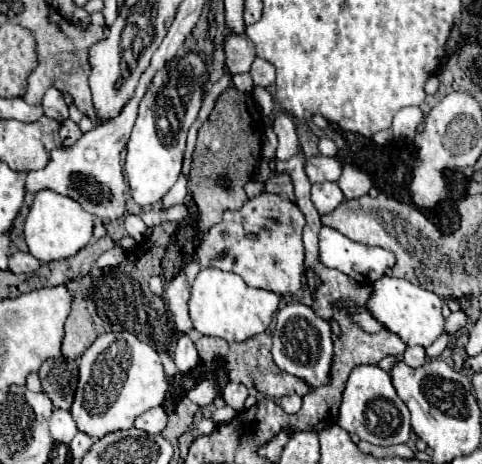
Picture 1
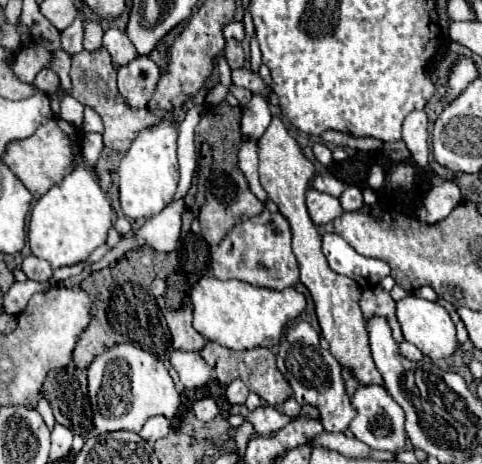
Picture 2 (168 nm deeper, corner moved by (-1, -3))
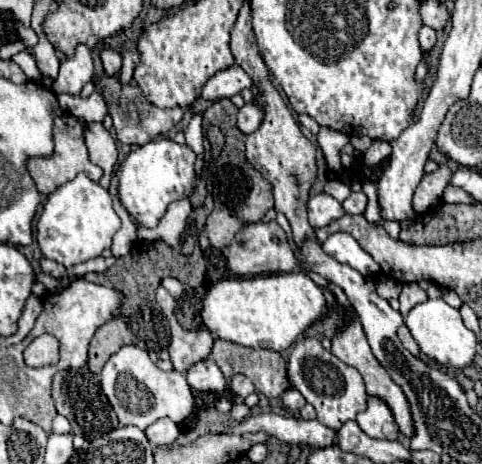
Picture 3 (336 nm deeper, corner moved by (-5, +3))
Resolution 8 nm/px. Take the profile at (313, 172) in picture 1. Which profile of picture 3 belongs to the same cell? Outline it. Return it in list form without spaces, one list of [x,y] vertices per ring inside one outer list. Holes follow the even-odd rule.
[[[328,180],[324,184],[324,192],[330,194],[330,196],[334,196],[338,202],[344,202],[348,198],[348,194],[350,194],[350,186],[344,184],[344,182],[340,182],[340,180]]]

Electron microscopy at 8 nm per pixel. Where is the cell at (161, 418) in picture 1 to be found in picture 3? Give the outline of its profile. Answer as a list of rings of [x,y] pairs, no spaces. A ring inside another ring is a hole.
[[[160,418],[146,428],[146,436],[156,446],[170,446],[180,436],[180,430],[176,422],[170,422],[170,418]]]

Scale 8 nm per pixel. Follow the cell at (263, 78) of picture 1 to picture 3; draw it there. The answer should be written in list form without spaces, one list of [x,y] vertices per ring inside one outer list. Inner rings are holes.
[[[234,64],[226,70],[220,70],[218,74],[214,74],[202,88],[200,96],[206,100],[230,98],[230,96],[238,94],[242,88],[250,88],[250,86],[252,86],[252,78],[240,66]]]

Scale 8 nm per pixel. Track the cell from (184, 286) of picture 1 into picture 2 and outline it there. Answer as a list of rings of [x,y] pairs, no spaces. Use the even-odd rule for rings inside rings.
[[[158,298],[160,312],[164,314],[168,322],[168,330],[172,334],[172,346],[174,350],[186,350],[186,352],[200,352],[206,344],[206,340],[192,328],[192,310],[166,310],[164,298]]]

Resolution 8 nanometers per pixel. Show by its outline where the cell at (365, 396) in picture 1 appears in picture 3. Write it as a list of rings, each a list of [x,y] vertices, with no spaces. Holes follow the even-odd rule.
[[[368,396],[368,408],[356,416],[356,422],[370,438],[396,440],[400,434],[390,406],[378,396]]]

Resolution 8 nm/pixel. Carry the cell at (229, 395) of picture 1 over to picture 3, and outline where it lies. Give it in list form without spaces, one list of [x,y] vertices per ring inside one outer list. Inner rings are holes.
[[[236,374],[236,376],[232,378],[230,388],[232,388],[232,392],[234,392],[236,396],[242,396],[242,398],[246,398],[248,394],[254,392],[254,384],[252,384],[246,376],[242,376],[242,374]]]

